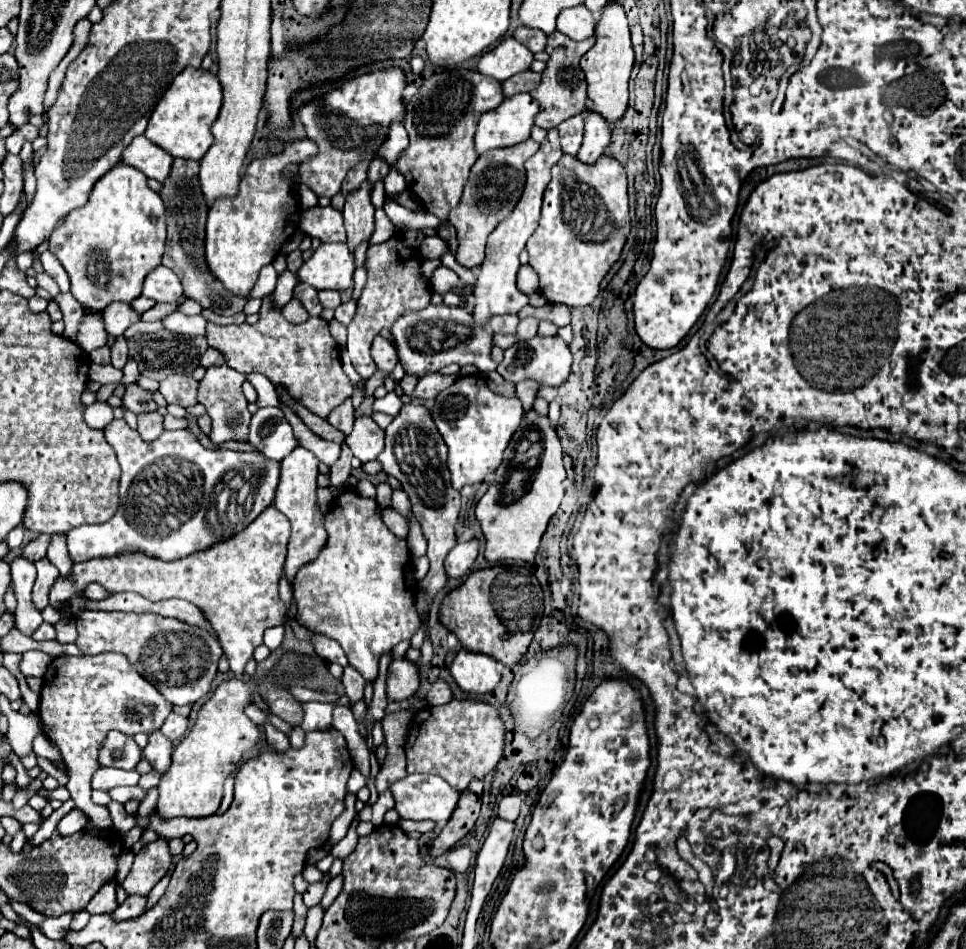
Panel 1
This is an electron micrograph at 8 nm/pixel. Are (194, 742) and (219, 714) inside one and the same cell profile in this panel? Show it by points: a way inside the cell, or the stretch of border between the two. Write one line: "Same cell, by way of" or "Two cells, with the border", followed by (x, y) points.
Same cell, by way of (212, 731)

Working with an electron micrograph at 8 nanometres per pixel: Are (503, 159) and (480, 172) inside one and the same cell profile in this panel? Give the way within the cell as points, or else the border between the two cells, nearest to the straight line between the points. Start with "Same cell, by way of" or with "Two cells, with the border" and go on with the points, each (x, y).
Same cell, by way of (489, 161)

